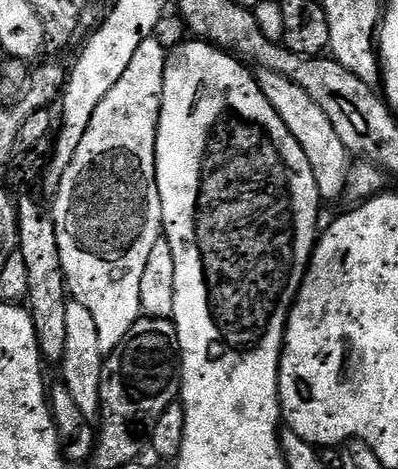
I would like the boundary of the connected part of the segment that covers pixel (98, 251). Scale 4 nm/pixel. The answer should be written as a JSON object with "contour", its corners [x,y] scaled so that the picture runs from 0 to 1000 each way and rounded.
{"contour":[[[359,83],[352,100],[342,100],[342,117],[332,117],[332,134],[322,134],[322,151],[312,151],[312,160],[302,160],[302,177],[291,177],[291,186],[281,186],[281,194],[271,194],[271,203],[261,203],[261,211],[251,211],[251,220],[241,228],[241,245],[231,245],[231,262],[221,262],[221,279],[211,279],[211,296],[201,296],[201,313],[191,313],[191,330],[181,330],[181,348],[171,348],[171,356],[161,365],[161,373],[151,382],[146,401],[133,414],[136,446],[131,437],[131,461],[136,482],[141,484],[141,518],[151,518],[151,561],[156,576],[166,588],[166,612],[173,631],[183,640],[198,642],[211,655],[221,655],[221,663],[231,663],[231,680],[241,687],[241,706],[251,714],[251,740],[259,755],[274,757],[286,742],[312,723],[312,714],[322,714],[322,706],[332,706],[332,697],[347,687],[349,676],[359,674],[357,648],[352,646],[352,595],[362,595],[362,569],[372,563],[372,544],[382,537],[382,527],[392,527],[392,518],[410,503],[407,493],[407,435],[402,433],[402,407],[392,390],[392,288],[397,286],[397,247],[402,245],[402,228],[407,226],[407,196],[412,194],[412,151],[417,149],[417,124],[422,109],[412,100],[402,100],[402,92],[384,83]]]}

